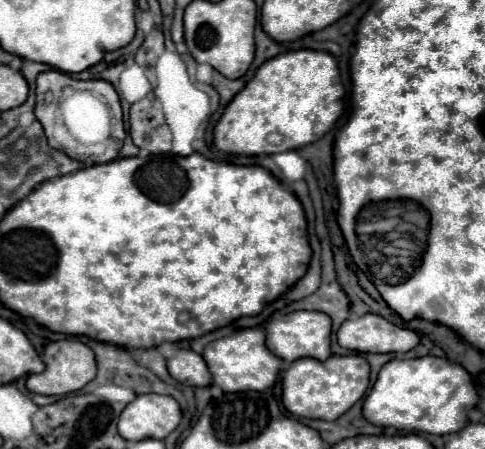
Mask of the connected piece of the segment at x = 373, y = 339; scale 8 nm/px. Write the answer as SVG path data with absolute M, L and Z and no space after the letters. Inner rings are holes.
M378 314L346 320L338 330L338 344L354 352L396 352L406 354L418 346L420 334L398 328Z

